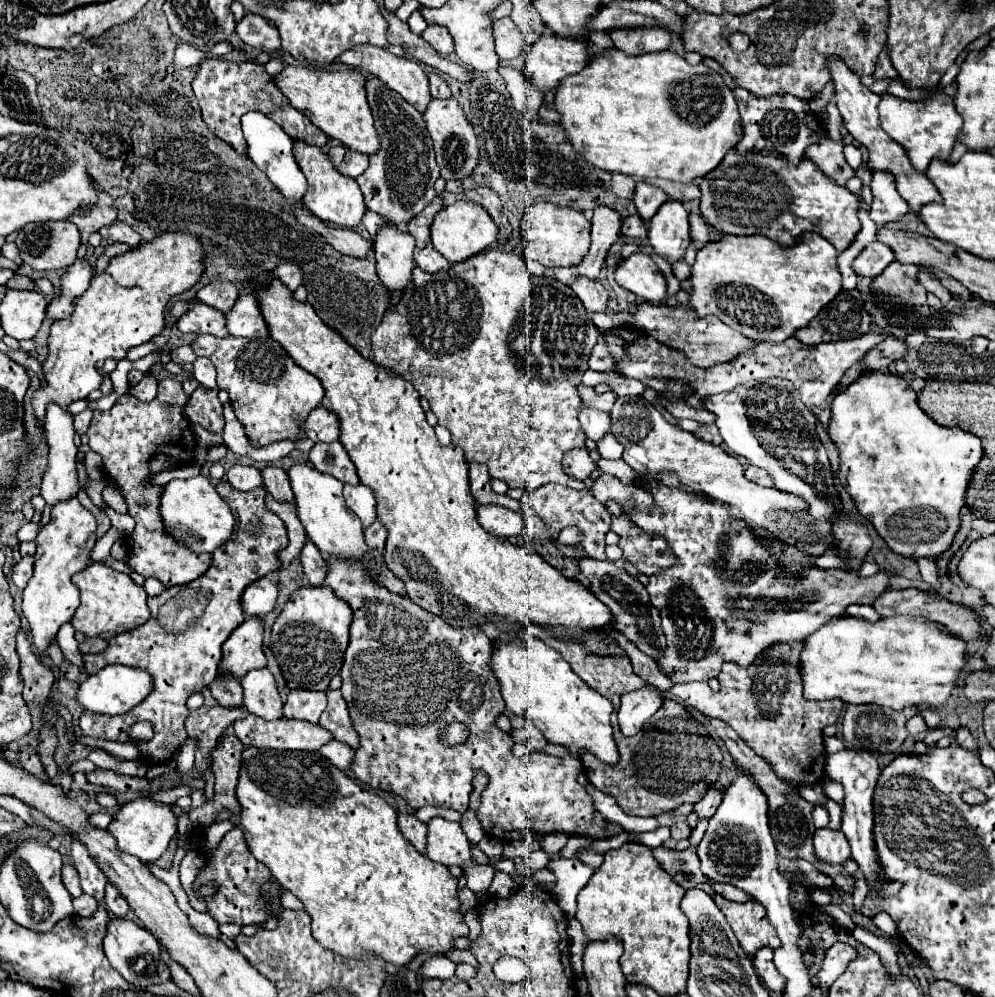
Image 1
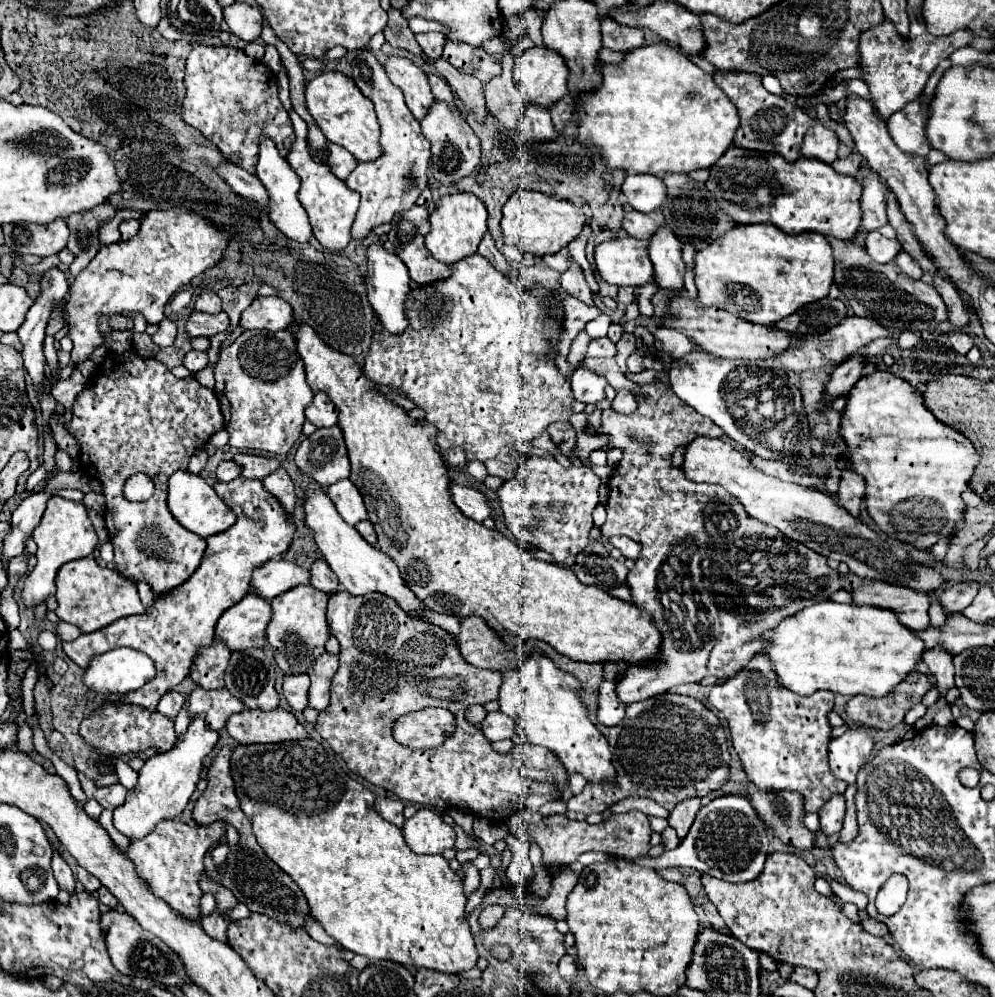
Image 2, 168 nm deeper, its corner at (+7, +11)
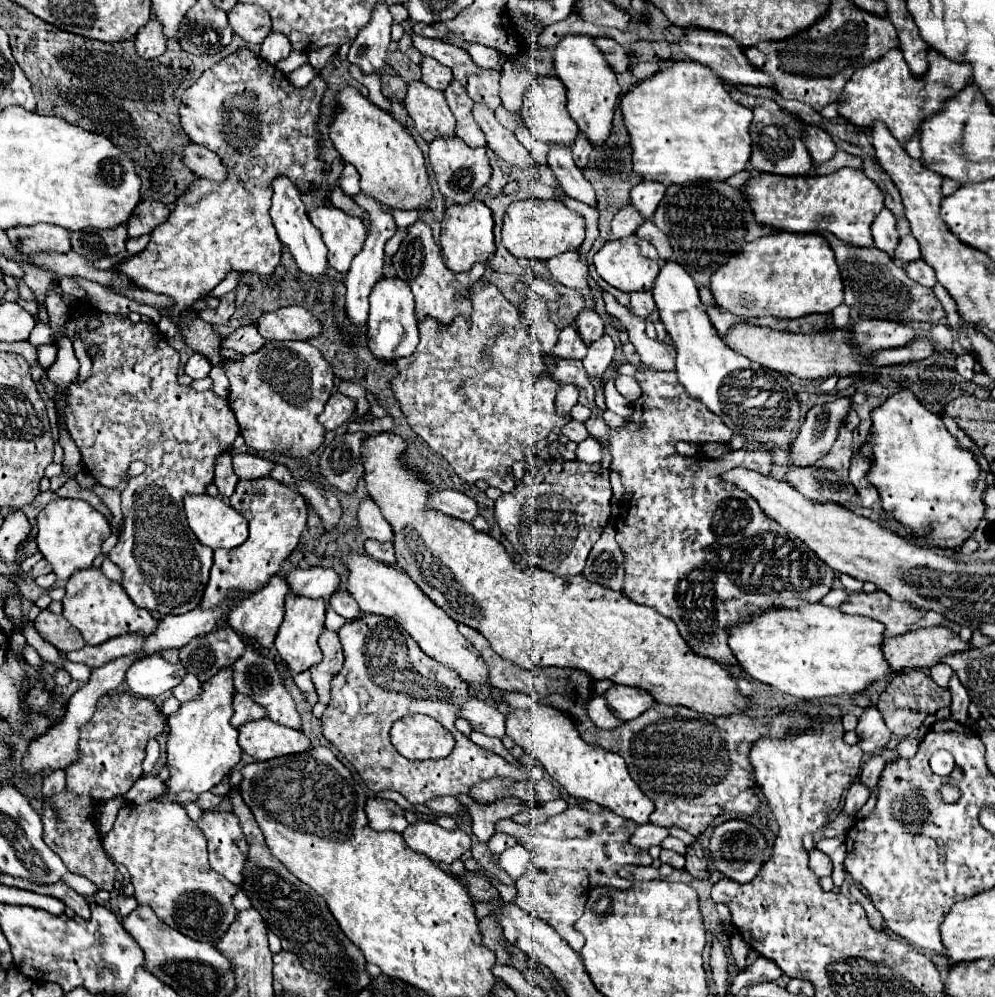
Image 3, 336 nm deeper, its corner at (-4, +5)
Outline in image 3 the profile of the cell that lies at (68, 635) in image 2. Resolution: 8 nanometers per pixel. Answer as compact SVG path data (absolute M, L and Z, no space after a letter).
M43 609L37 615L33 627L37 629L37 633L45 641L49 641L51 645L55 645L59 651L61 649L77 651L77 649L81 649L85 645L85 641L83 641L83 637L81 637L81 633L79 633L77 627L73 627L65 617L55 615L55 613L47 611L47 609Z

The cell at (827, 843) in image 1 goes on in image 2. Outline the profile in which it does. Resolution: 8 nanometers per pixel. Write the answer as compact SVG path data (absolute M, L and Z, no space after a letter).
M834 795L834 799L830 799L826 803L826 807L822 807L822 811L818 813L820 815L820 831L824 835L836 835L836 833L840 833L842 821L844 821L844 811L846 811L844 797Z

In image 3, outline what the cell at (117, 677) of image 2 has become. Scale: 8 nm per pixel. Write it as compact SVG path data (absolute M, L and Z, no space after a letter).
M149 655L137 659L127 671L127 683L137 697L157 697L181 683L185 667L167 661L163 655Z

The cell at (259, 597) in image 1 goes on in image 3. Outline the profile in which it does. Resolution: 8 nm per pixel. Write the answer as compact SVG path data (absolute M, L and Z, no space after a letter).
M323 567L295 569L287 575L287 583L295 595L321 597L325 601L341 589L341 577L333 569Z

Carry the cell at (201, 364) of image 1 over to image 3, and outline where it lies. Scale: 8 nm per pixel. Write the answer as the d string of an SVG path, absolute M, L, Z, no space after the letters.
M199 353L191 355L187 365L185 365L185 375L189 375L191 379L201 379L201 377L207 377L211 371L211 365L205 363L203 357L199 357Z

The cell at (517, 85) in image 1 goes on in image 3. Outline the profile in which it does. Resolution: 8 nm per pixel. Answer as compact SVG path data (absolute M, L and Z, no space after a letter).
M551 145L547 159L549 159L549 167L553 169L555 177L559 179L563 191L569 197L573 197L577 201L583 201L591 207L597 207L595 191L593 191L591 183L583 177L581 169L575 165L569 149L557 149L555 145Z

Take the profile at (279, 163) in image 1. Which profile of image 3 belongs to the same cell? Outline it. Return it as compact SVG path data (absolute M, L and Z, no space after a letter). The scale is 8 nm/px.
M277 177L273 181L273 207L271 207L271 217L279 235L279 241L291 251L297 267L309 275L309 277L323 277L327 275L327 249L325 243L321 241L321 233L313 227L305 213L305 205L301 201L301 193L295 189L295 185L289 179Z

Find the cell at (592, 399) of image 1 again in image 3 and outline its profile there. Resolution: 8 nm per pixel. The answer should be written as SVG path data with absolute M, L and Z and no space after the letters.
M565 327L559 331L557 345L545 355L545 373L551 375L555 369L555 363L561 359L583 359L587 353L587 347L583 341L579 341L577 331L573 327Z

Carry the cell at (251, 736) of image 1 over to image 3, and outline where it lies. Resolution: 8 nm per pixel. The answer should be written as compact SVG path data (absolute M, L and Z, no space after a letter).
M271 719L249 721L239 727L239 745L255 761L269 761L309 749L309 739L295 729L285 729Z

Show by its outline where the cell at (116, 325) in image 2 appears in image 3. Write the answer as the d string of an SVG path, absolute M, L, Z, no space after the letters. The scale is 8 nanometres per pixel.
M77 277L75 281L79 281L81 287L87 291L87 297L95 305L95 309L99 309L103 313L125 313L125 315L129 315L131 311L137 311L141 315L147 315L153 325L157 325L161 321L161 313L151 309L151 307L147 307L147 305L141 307L139 303L135 303L135 301L131 301L131 299L127 299L127 297L107 289L107 287L101 287L99 283L87 281L87 279Z

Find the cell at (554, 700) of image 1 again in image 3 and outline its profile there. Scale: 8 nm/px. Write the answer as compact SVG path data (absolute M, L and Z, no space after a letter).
M539 705L535 711L513 709L507 715L507 729L509 729L507 735L515 743L525 747L529 753L533 753L541 761L545 771L559 781L559 785L567 791L567 795L585 799L589 803L597 803L625 817L627 821L633 821L635 825L649 823L649 815L653 813L655 805L631 779L625 761L617 753L609 753L605 749L587 745L577 733L573 721L563 717L553 707Z

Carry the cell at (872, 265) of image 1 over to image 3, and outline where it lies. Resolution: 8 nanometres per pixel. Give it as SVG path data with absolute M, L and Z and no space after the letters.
M911 235L901 237L899 247L897 247L897 253L895 253L895 259L897 261L903 261L903 263L911 263L911 261L915 261L919 257L921 257L921 253L919 253L917 241Z

